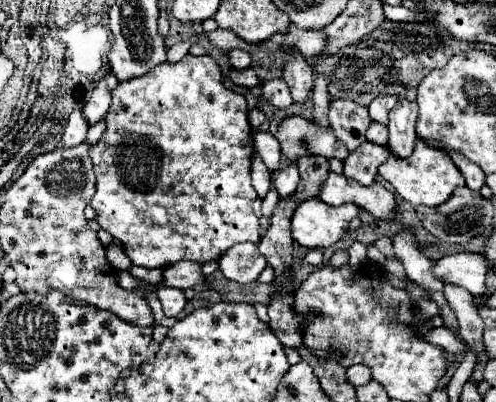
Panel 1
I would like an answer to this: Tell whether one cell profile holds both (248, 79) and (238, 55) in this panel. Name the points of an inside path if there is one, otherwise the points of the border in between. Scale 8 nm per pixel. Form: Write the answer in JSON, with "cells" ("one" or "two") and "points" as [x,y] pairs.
{"cells":"two","points":[[230,68],[235,70],[246,70],[252,67]]}

